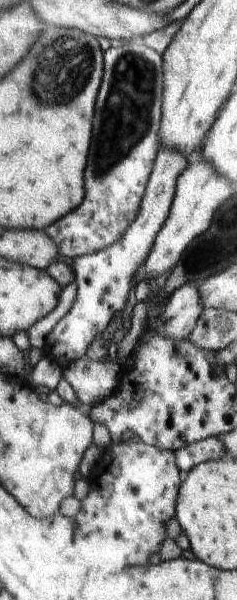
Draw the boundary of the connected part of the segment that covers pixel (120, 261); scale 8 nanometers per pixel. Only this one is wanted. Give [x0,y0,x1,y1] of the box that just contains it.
[41,146,189,370]

